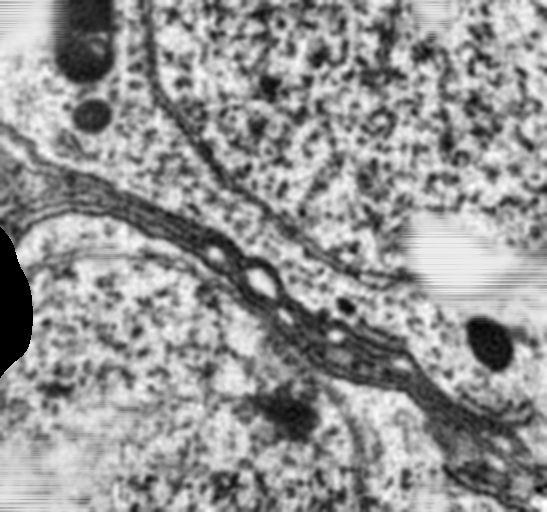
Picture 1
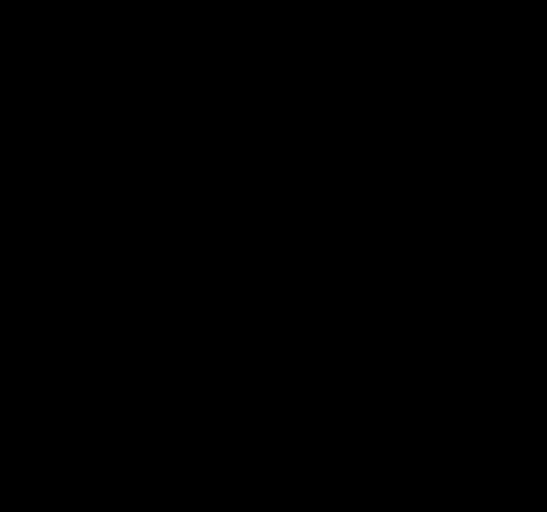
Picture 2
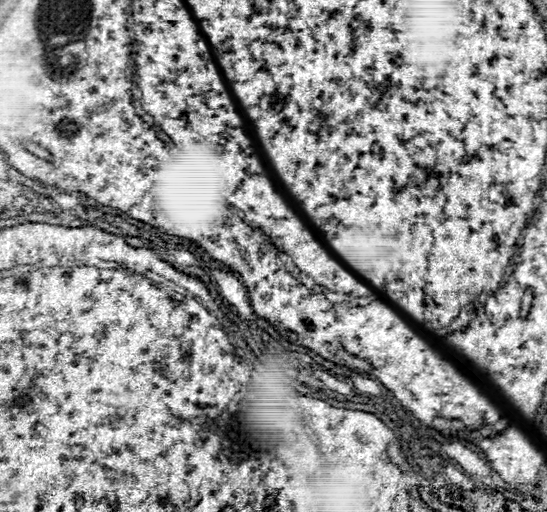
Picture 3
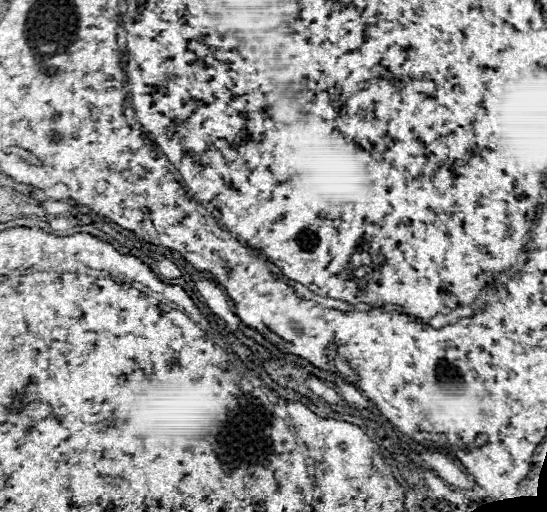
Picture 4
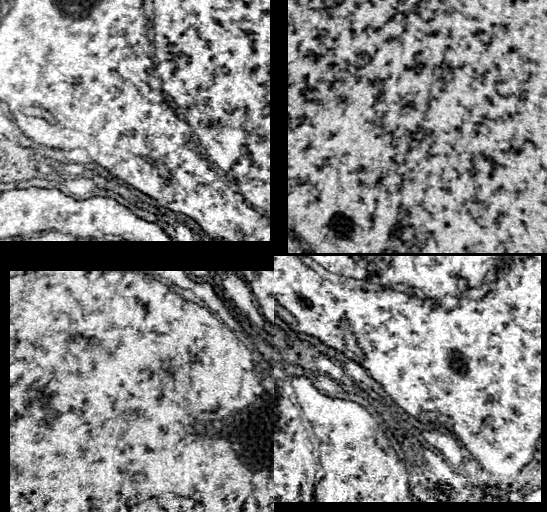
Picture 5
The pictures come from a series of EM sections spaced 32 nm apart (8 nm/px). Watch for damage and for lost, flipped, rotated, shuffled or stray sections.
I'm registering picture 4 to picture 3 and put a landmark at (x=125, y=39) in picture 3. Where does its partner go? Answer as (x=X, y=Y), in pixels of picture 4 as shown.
(x=114, y=48)

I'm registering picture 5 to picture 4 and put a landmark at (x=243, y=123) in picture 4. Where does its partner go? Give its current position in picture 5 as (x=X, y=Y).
(x=264, y=94)

